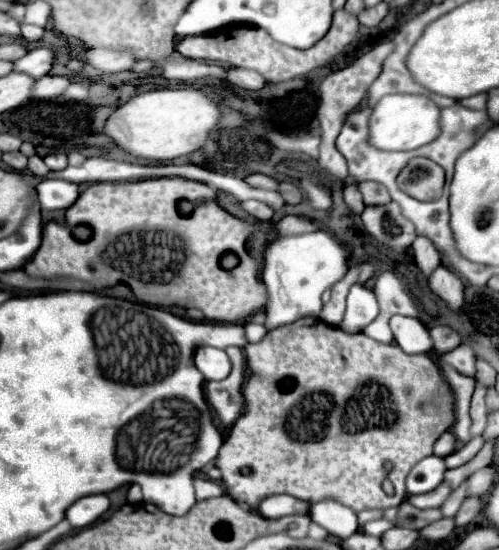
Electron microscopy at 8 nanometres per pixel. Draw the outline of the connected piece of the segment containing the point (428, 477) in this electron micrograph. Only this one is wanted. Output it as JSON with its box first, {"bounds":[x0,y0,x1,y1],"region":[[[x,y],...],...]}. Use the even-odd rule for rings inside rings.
{"bounds":[407,455,447,495],"region":[[[435,455],[425,457],[407,475],[409,495],[421,495],[421,493],[433,491],[437,485],[441,485],[445,471],[447,471],[447,467],[441,457],[435,457]]]}

